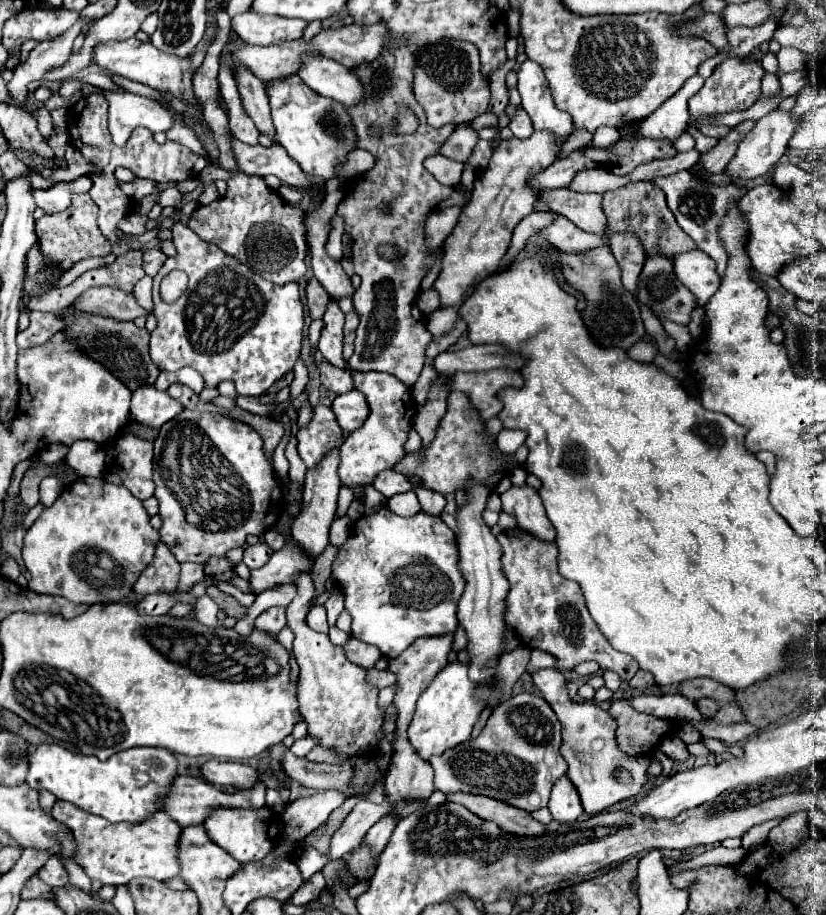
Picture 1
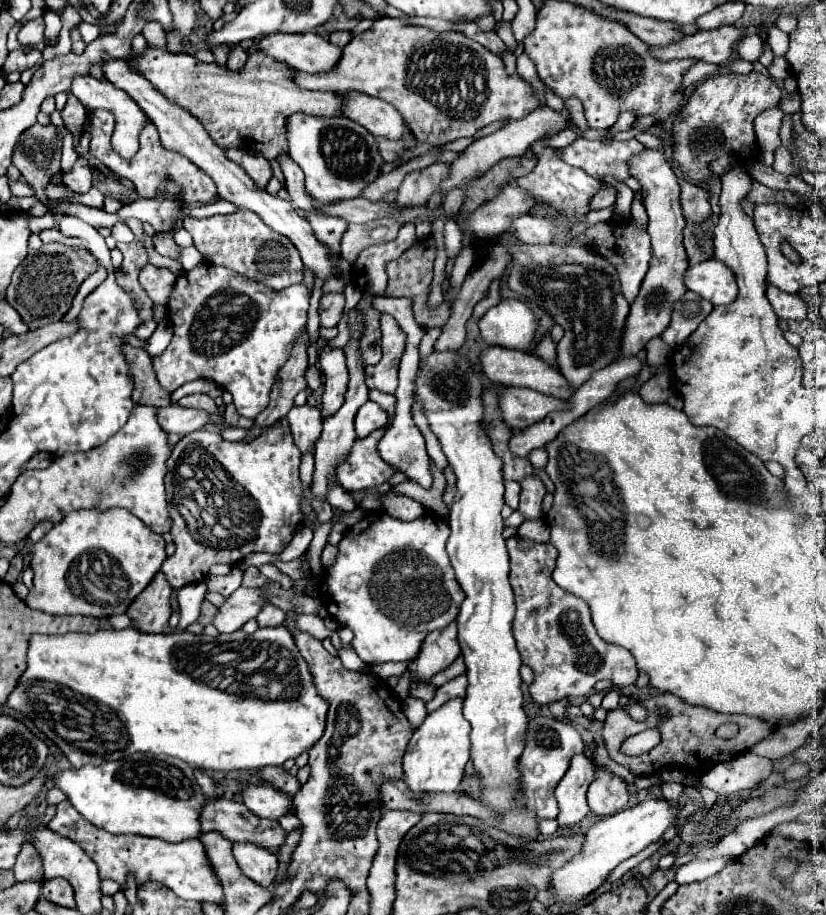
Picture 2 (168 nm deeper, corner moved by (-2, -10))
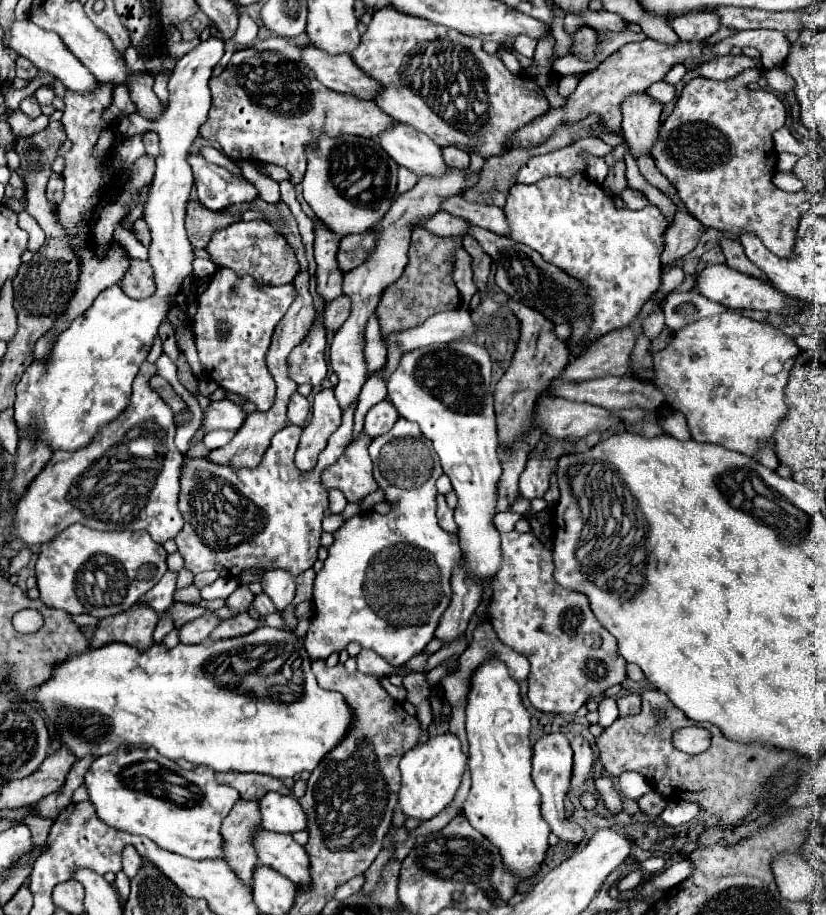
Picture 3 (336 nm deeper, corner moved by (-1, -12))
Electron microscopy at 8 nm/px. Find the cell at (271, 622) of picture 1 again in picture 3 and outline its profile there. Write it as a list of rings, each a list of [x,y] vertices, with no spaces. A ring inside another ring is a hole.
[[[265,593],[255,595],[253,607],[255,607],[255,611],[257,611],[261,617],[265,617],[265,615],[269,615],[269,613],[277,613],[277,607],[273,605],[273,601],[271,601]]]

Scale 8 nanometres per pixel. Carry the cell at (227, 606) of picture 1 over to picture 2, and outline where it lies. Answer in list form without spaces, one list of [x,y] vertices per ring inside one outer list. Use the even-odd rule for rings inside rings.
[[[202,601],[202,611],[200,611],[200,617],[198,617],[198,623],[208,625],[214,619],[216,611],[218,611],[218,607],[214,607],[210,601]]]

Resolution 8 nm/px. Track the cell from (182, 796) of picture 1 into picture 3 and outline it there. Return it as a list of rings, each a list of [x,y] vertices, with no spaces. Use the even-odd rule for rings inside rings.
[[[259,827],[253,831],[253,847],[263,865],[273,867],[275,871],[279,871],[281,875],[291,879],[295,885],[309,885],[309,857],[305,853],[305,849],[293,841],[291,835],[271,833],[271,831],[265,831]]]

